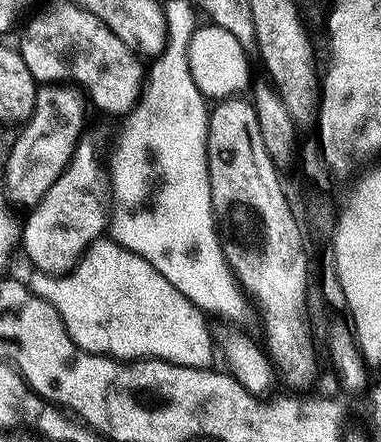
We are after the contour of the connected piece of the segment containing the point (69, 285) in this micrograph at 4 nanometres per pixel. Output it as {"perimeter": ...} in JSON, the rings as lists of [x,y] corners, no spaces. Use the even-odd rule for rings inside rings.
{"perimeter":[[[102,237],[97,242],[90,245],[85,250],[85,254],[81,256],[80,261],[74,265],[72,271],[64,275],[49,275],[46,271],[34,270],[33,276],[27,279],[27,286],[41,299],[48,301],[52,307],[59,313],[59,317],[63,321],[65,331],[70,335],[77,346],[83,351],[89,351],[93,355],[107,355],[122,361],[132,361],[135,359],[164,359],[167,363],[172,363],[178,367],[200,367],[208,368],[209,363],[213,359],[213,349],[215,353],[215,339],[209,336],[209,327],[207,316],[204,311],[200,311],[195,304],[187,301],[187,297],[183,297],[183,293],[179,293],[179,289],[175,289],[175,285],[171,285],[171,281],[167,281],[167,277],[163,277],[163,273],[159,273],[159,269],[155,269],[155,265],[151,265],[147,261],[143,261],[143,257],[139,257],[134,251],[129,251],[123,245],[113,242],[112,238]]]}

